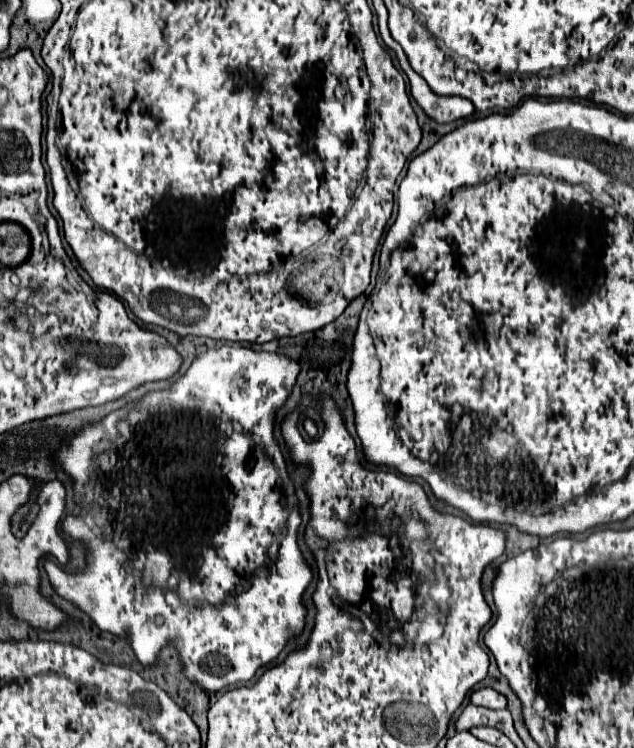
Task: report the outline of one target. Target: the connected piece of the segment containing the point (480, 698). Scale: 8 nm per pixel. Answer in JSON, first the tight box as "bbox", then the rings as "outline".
{"bbox":[470,687,506,709],"outline":[[[484,687],[484,689],[474,691],[470,695],[470,703],[472,705],[486,707],[486,709],[506,709],[506,697],[500,695],[498,691],[490,689],[490,687]]]}

